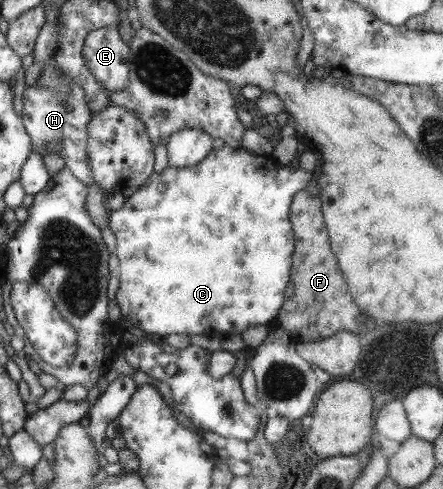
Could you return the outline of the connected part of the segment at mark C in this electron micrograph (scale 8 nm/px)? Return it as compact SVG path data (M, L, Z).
M224 144L220 148L213 148L209 155L192 168L171 168L166 166L160 174L150 177L147 185L140 186L137 191L124 200L117 210L109 211L108 228L115 236L113 252L119 259L118 275L119 286L115 300L120 308L121 315L129 321L135 329L145 333L154 333L166 337L176 335L201 335L210 340L221 338L222 334L238 334L248 327L267 324L274 319L284 303L284 290L290 275L290 253L296 239L292 239L291 223L288 223L288 205L293 201L292 195L312 181L312 173L306 172L295 165L284 166L278 163L270 154L256 155L242 147L233 148Z

